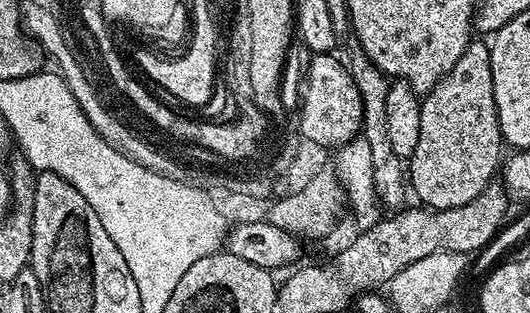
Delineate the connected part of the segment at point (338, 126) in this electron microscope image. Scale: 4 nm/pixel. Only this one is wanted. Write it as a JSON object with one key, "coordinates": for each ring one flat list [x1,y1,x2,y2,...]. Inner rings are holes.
{"coordinates":[[316,53,310,58,307,69,305,65,305,80,303,92,297,110,299,126,297,132,307,140,320,144,326,151,338,150,346,141,353,140,363,128,363,103,361,91,357,89,357,83,353,79,350,68,342,60,338,61,335,53]]}

